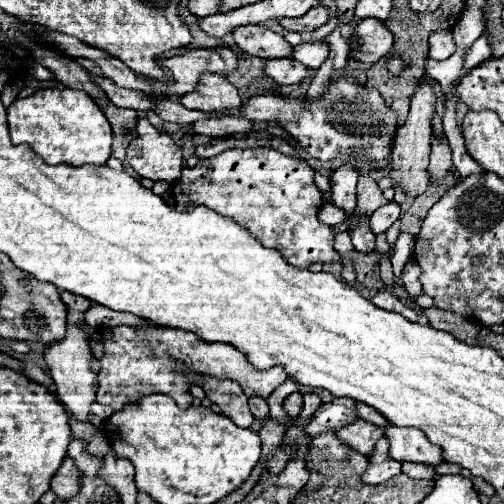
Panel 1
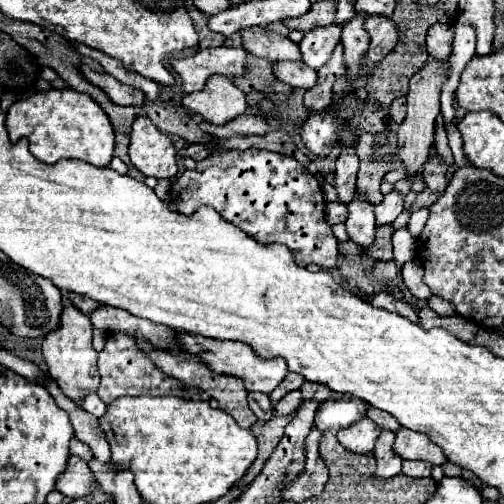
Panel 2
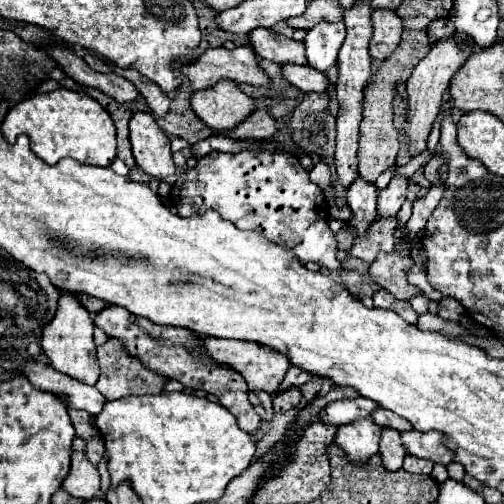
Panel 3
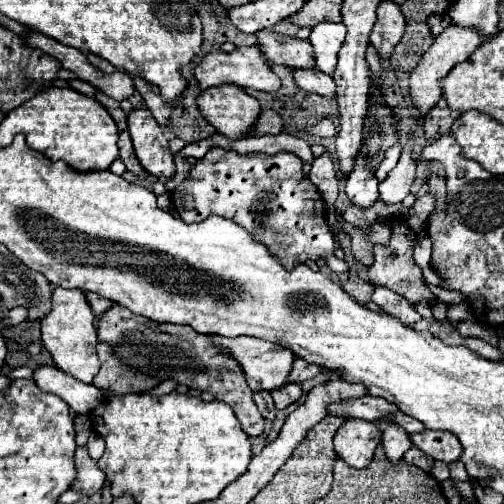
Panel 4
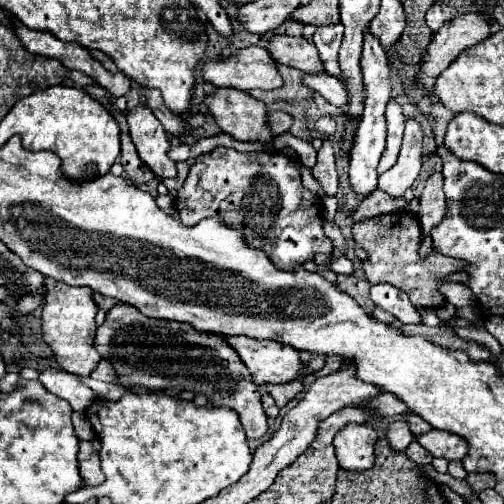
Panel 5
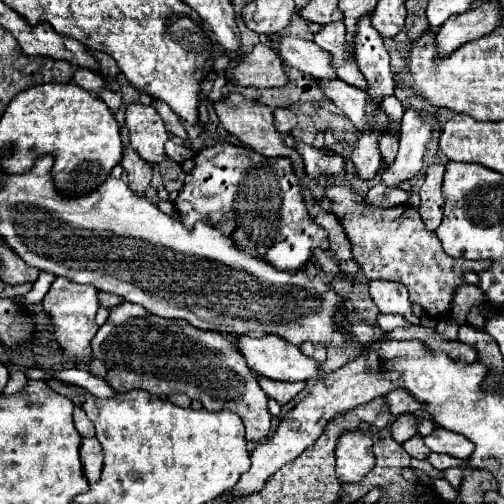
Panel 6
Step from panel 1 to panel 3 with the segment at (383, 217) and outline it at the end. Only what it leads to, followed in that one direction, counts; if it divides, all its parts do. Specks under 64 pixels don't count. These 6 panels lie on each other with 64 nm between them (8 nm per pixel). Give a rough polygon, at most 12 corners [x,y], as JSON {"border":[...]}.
{"border":[[392,176],[378,192],[378,216],[396,216],[408,178]]}

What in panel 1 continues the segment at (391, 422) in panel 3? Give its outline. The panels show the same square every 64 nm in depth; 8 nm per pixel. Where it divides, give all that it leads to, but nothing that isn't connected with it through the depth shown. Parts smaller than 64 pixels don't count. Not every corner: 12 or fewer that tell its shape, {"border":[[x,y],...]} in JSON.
{"border":[[358,406],[362,420],[374,422],[376,426],[390,428],[388,418],[384,418],[376,408]]}

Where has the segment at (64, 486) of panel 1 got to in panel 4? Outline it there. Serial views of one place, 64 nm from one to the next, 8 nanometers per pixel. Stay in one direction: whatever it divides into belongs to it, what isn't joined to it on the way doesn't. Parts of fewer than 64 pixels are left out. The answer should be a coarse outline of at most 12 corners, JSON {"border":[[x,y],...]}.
{"border":[[86,446],[76,450],[74,490],[88,496],[104,486],[104,472]]}

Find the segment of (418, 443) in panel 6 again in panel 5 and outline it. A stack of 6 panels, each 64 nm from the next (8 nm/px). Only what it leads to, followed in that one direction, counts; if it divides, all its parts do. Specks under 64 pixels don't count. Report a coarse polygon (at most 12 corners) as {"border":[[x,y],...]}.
{"border":[[416,440],[406,448],[406,454],[416,464],[430,464],[432,456]]}

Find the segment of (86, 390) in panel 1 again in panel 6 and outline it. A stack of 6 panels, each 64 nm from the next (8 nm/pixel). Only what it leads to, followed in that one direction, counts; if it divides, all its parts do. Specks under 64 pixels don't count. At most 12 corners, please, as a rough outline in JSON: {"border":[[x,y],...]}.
{"border":[[56,278],[42,300],[54,338],[90,360],[98,290]]}

